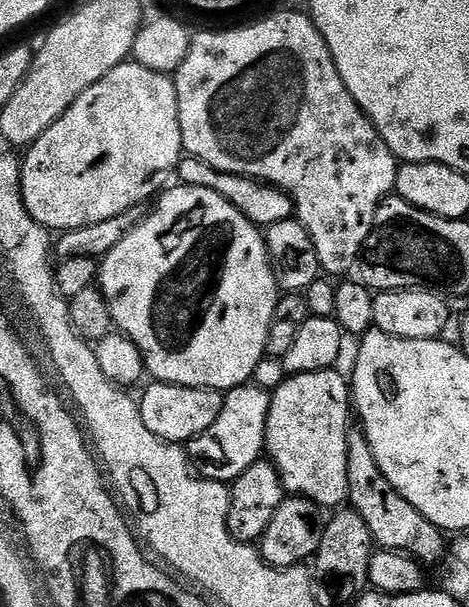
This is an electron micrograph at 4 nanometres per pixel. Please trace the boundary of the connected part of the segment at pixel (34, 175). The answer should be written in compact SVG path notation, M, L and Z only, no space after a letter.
M124 64L113 68L97 84L93 84L87 91L79 95L75 102L70 103L67 113L62 114L48 130L31 143L26 151L27 159L23 162L21 184L33 184L33 190L43 190L43 206L109 206L109 214L121 216L134 211L138 202L143 202L151 194L151 181L158 174L166 170L174 171L178 167L180 158L184 157L183 137L179 123L179 101L175 91L175 83L166 73L151 71L147 67L136 64Z

